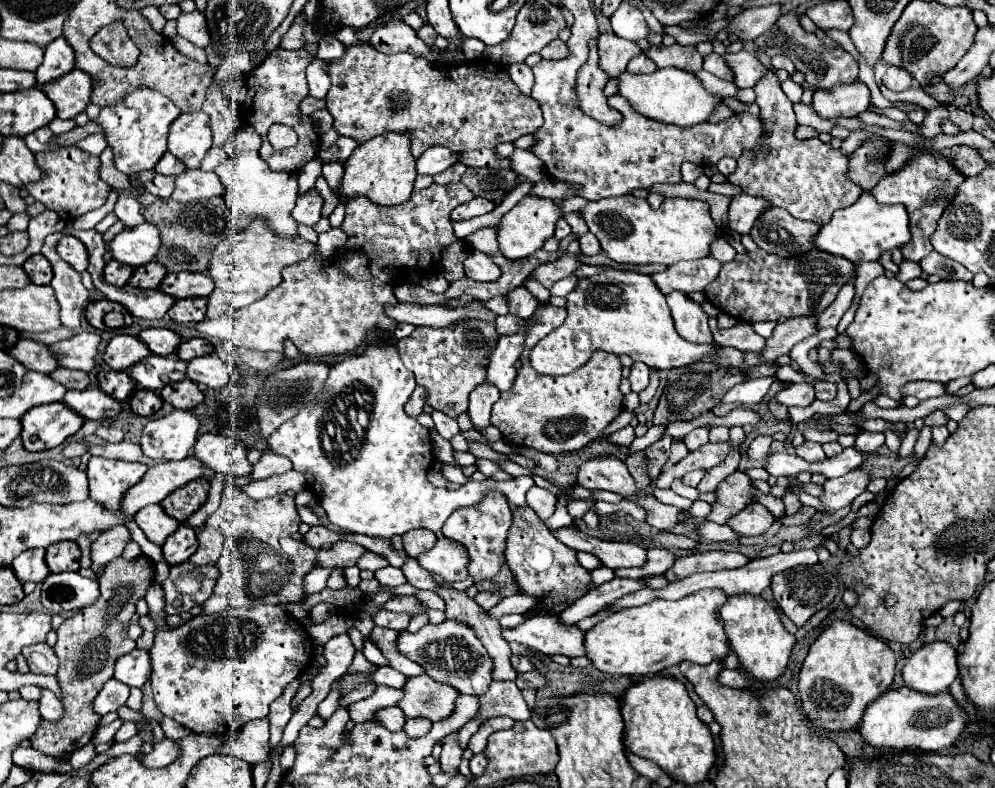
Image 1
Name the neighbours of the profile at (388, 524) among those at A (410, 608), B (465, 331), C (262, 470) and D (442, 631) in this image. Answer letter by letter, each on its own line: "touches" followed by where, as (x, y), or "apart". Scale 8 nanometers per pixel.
A: apart
B: touches (404, 365)
C: touches (281, 456)
D: apart

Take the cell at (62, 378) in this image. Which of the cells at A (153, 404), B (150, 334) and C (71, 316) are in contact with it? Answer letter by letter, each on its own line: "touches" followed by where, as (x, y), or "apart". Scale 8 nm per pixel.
A: apart
B: apart
C: apart

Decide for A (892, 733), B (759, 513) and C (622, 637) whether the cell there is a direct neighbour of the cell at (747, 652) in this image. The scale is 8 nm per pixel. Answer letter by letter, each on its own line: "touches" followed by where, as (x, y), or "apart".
A: apart
B: apart
C: touches (722, 621)

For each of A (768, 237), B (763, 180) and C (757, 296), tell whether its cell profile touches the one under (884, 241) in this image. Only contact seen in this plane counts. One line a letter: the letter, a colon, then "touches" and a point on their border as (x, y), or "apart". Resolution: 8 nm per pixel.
A: touches (812, 236)
B: touches (840, 207)
C: touches (835, 254)

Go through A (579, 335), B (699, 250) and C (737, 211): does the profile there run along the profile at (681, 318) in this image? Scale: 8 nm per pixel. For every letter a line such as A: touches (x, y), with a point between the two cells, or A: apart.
A: touches (677, 332)
B: apart
C: apart

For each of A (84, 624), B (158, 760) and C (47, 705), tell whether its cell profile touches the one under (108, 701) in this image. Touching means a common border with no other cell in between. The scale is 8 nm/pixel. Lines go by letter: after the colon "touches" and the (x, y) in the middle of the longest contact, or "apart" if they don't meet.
A: touches (97, 694)
B: apart
C: apart

